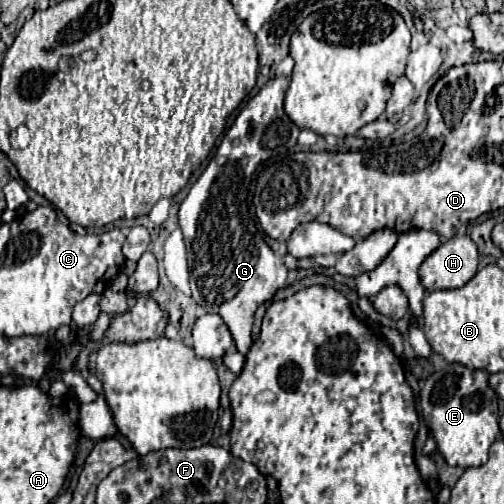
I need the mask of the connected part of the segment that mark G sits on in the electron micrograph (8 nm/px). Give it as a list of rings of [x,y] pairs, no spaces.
[[[280,75],[272,77],[248,103],[240,109],[236,121],[224,135],[216,155],[210,159],[206,171],[198,177],[198,181],[192,185],[190,193],[180,205],[178,219],[180,229],[184,233],[184,243],[188,247],[188,265],[190,265],[190,289],[192,297],[198,305],[202,305],[208,313],[218,313],[224,323],[228,325],[234,343],[242,355],[248,353],[252,345],[252,319],[258,305],[272,299],[274,293],[288,283],[288,269],[284,267],[282,259],[274,255],[274,251],[264,241],[264,231],[260,229],[256,217],[250,213],[246,197],[248,197],[248,185],[252,181],[252,173],[256,167],[278,153],[288,153],[296,145],[300,129],[290,121],[290,117],[284,111],[284,91],[288,89],[290,79]]]

